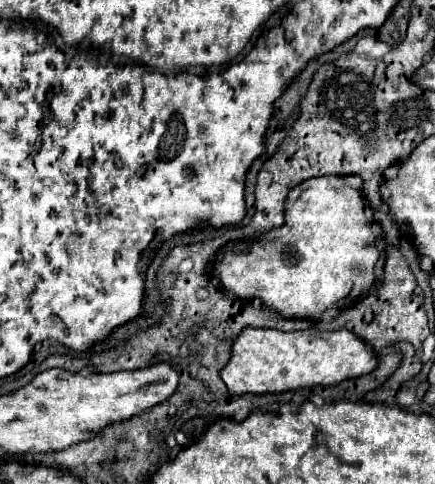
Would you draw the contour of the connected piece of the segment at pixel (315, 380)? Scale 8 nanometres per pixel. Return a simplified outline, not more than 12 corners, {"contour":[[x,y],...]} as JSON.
{"contour":[[246,327],[232,395],[338,385],[378,357],[354,333]]}

